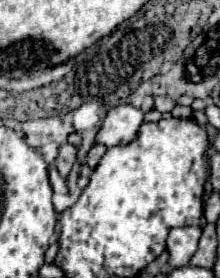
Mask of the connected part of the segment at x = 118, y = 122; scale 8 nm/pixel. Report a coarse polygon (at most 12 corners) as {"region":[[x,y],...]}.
{"region":[[132,105],[110,109],[96,133],[106,147],[126,145],[144,121]]}

